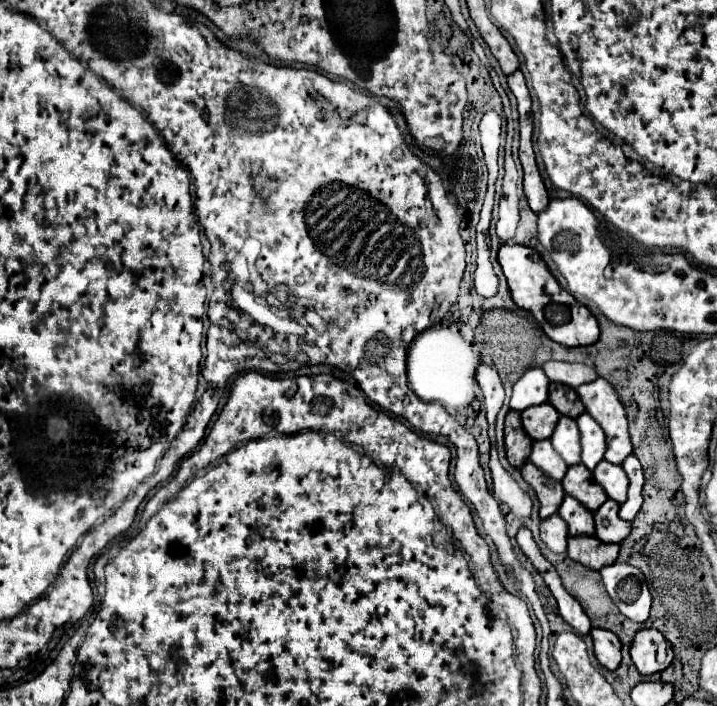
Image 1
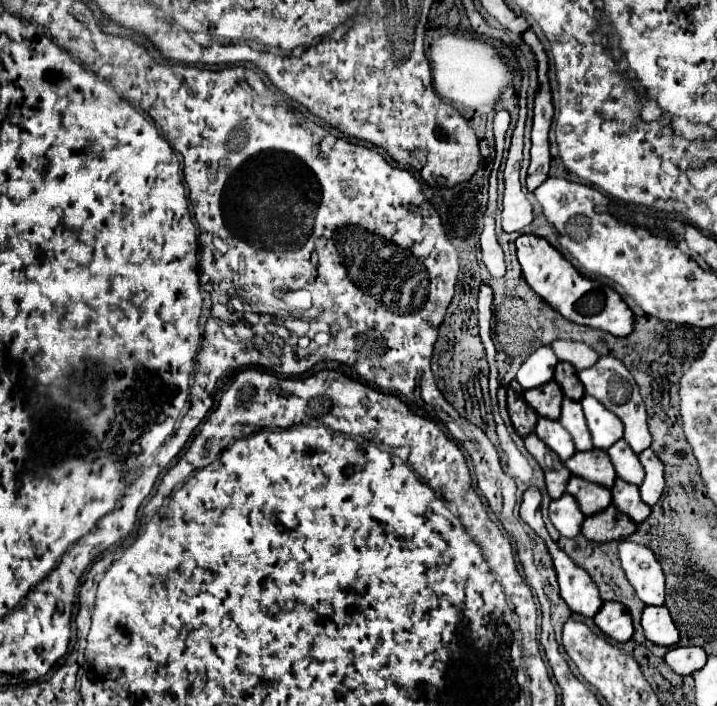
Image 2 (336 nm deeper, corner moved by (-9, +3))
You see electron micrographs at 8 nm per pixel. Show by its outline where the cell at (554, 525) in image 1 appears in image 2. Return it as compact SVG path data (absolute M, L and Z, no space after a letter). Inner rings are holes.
M564 492L558 500L550 502L550 520L562 536L574 538L580 534L584 514L582 514L578 502L574 500L574 496Z

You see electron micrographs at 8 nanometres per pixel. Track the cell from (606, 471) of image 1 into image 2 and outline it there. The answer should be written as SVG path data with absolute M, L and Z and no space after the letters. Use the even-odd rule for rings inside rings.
M618 440L616 444L612 444L608 448L610 460L616 468L618 478L630 482L630 484L642 484L644 480L644 468L638 460L638 456L634 454L634 450L626 444L626 440Z

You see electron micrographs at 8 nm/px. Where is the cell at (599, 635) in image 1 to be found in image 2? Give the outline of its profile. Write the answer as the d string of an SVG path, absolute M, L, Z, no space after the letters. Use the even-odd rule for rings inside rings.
M604 602L598 614L594 616L594 622L604 634L618 642L628 642L632 638L632 618L620 602Z

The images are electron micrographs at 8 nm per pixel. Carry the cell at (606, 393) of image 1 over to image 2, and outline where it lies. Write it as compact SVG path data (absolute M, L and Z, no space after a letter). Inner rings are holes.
M600 356L598 362L586 370L578 372L578 378L582 380L586 394L598 398L610 412L614 412L622 422L624 422L624 440L630 444L630 448L640 454L652 444L652 436L648 432L648 422L646 422L646 410L642 396L638 392L638 384L634 376L626 370L626 366L614 358L614 356Z

